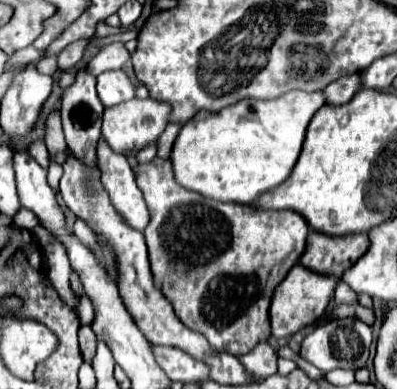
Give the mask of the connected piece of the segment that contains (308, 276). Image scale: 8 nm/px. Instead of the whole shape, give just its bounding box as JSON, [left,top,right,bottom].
[269,264,337,338]

